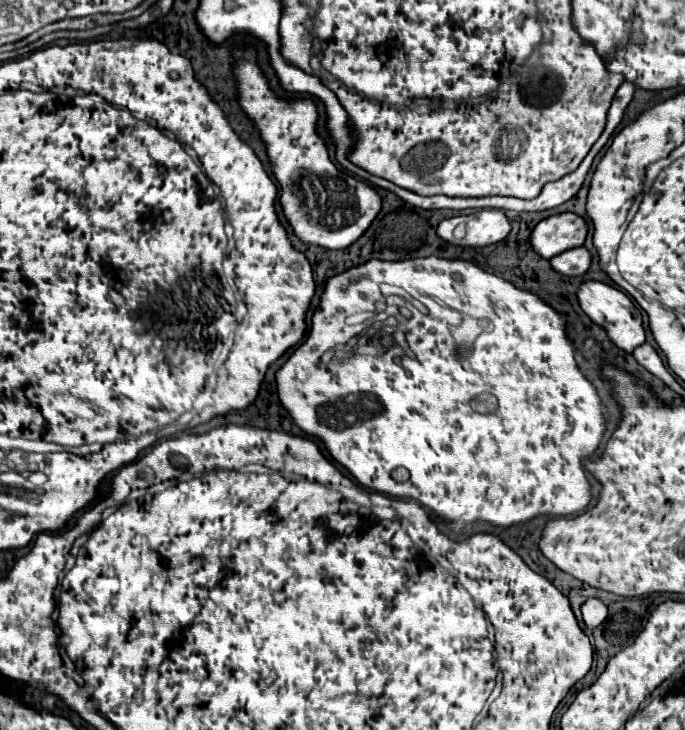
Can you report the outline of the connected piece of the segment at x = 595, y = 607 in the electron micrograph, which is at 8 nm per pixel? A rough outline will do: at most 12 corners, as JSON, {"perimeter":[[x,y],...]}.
{"perimeter":[[598,598],[582,604],[582,618],[588,628],[606,620],[608,608]]}

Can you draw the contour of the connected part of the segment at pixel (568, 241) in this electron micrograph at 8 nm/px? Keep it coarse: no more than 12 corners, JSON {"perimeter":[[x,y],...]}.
{"perimeter":[[582,216],[544,218],[532,232],[542,258],[578,248],[588,236]]}

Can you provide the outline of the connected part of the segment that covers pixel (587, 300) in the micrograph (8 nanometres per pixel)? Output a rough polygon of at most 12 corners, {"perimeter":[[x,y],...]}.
{"perimeter":[[584,282],[582,310],[624,352],[644,344],[638,306],[604,282]]}

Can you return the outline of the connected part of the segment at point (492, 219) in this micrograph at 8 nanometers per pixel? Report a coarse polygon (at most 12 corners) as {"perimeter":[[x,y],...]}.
{"perimeter":[[478,210],[442,220],[438,236],[456,246],[504,240],[502,210]]}

